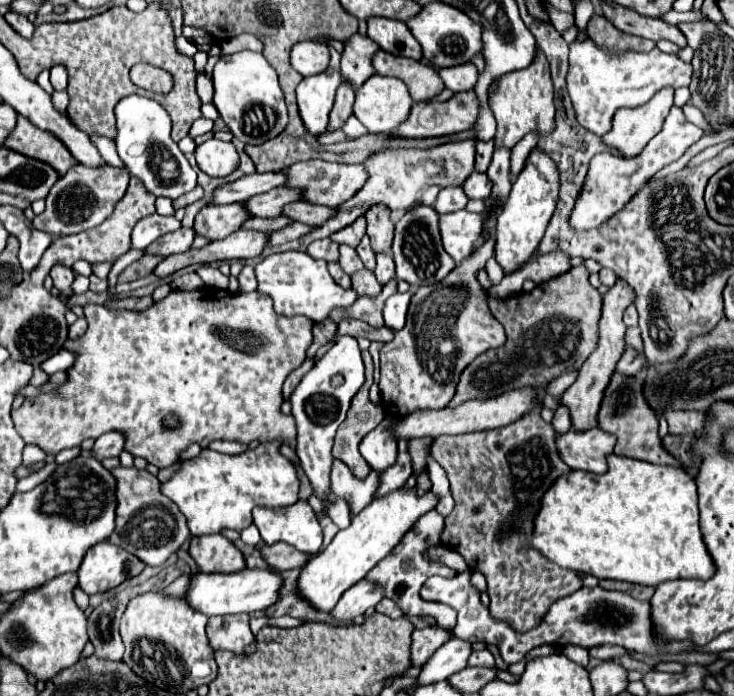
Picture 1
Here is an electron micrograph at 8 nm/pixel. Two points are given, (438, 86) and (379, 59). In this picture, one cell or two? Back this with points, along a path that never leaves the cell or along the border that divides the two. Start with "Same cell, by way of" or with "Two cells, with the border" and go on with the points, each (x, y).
Same cell, by way of (384, 67)

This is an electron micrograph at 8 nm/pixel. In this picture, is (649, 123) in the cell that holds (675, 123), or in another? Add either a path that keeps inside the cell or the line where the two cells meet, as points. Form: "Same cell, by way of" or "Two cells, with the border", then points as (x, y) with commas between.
Two cells, with the border (623, 157), (635, 158), (642, 153), (646, 144), (654, 136), (658, 135), (664, 120), (668, 117), (674, 105)

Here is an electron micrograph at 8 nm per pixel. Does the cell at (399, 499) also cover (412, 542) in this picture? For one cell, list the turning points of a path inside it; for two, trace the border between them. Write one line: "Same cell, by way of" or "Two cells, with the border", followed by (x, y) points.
Two cells, with the border (378, 562), (381, 562), (394, 550), (404, 537), (404, 534), (418, 521), (418, 518), (421, 518), (426, 512), (436, 509)

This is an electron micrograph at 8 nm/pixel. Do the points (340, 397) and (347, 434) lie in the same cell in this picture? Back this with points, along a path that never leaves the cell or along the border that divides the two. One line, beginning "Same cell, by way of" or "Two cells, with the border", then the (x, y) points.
Two cells, with the border (335, 459), (332, 454), (334, 438), (338, 428), (346, 419), (352, 398), (354, 398), (365, 382), (365, 366), (361, 351)

